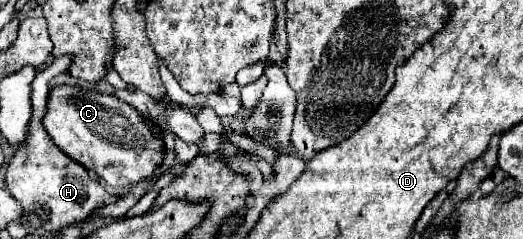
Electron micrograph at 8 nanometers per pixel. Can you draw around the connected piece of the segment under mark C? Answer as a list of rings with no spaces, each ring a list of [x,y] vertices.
[[[75,86],[51,90],[43,126],[71,160],[95,172],[113,188],[125,188],[149,178],[165,156],[163,134],[155,124],[147,122],[131,104],[93,90],[83,92]]]

